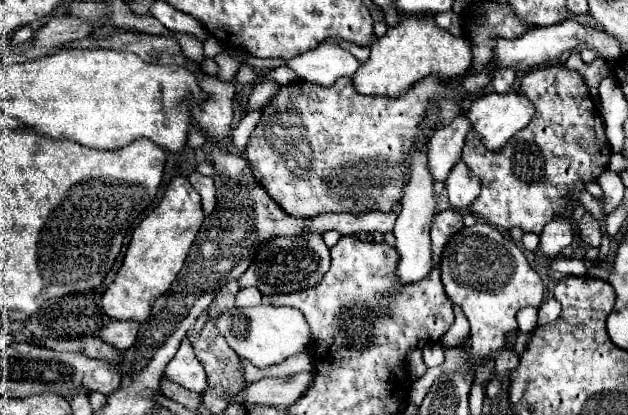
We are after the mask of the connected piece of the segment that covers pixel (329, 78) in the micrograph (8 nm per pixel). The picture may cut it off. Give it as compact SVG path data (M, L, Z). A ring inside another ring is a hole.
M332 42L320 44L320 48L312 48L312 52L304 52L304 56L294 56L286 60L286 66L306 82L314 82L320 86L332 86L336 78L350 76L358 70L360 62L344 48Z

